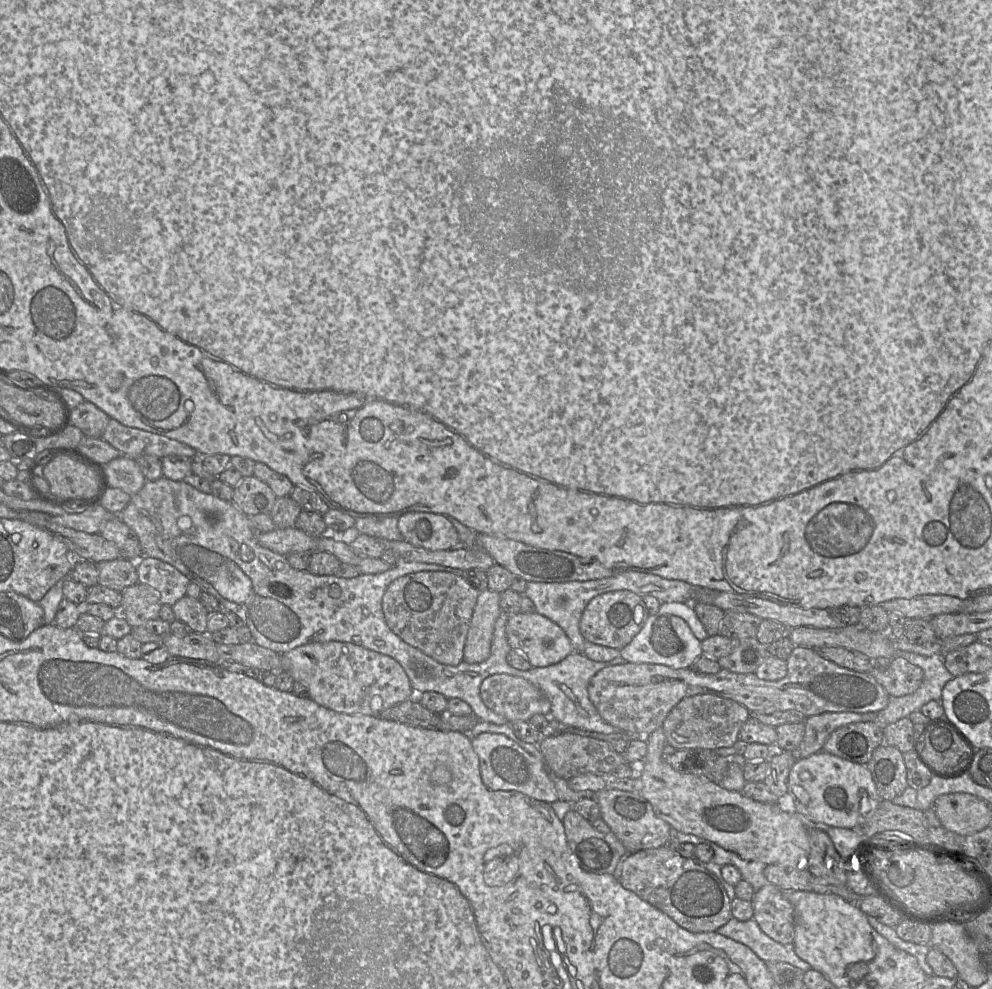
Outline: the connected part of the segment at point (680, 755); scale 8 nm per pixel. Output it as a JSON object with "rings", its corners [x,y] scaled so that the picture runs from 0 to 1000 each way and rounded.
{"rings":[[[688,757],[669,768],[683,781],[710,786],[725,793],[734,781],[734,765],[723,763],[718,758]]]}

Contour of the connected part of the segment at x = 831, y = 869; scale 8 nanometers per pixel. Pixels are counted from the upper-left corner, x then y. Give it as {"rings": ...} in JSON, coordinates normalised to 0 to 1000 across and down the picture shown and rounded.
{"rings":[[[816,837],[817,863],[815,880],[829,888],[840,888],[847,894],[854,895],[852,871],[843,860],[841,853],[829,838]]]}

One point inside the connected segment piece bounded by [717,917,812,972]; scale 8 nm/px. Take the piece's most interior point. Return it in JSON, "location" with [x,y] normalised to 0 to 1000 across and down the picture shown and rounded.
{"location":[755,943]}

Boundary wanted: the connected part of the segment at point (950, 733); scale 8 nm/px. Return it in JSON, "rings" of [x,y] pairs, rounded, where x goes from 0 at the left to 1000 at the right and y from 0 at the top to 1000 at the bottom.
{"rings":[[[955,727],[935,732],[924,749],[924,757],[944,781],[962,784],[980,774],[981,759],[976,748]]]}

